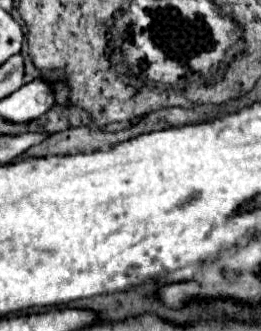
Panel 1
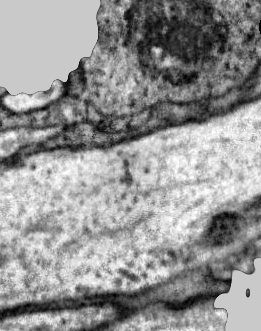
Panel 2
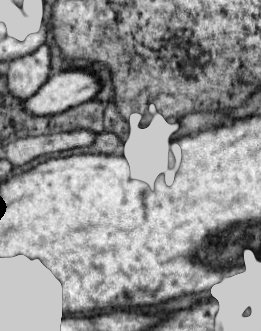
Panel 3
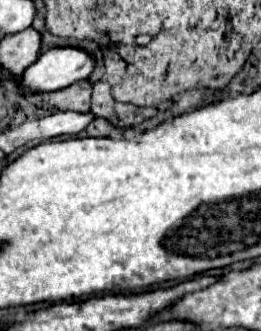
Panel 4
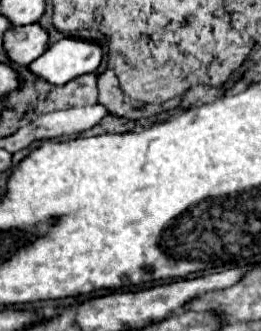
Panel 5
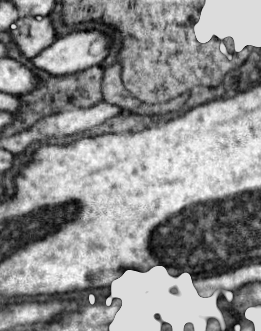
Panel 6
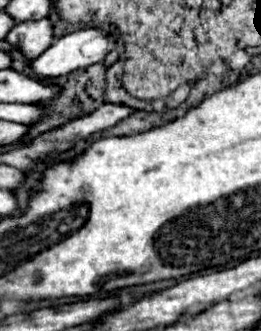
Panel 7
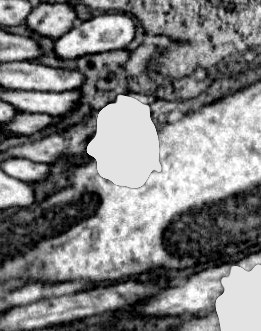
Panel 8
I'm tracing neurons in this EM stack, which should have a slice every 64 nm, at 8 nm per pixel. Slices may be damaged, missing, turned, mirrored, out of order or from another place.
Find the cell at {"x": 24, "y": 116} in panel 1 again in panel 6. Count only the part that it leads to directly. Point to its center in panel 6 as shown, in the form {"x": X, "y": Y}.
{"x": 81, "y": 50}

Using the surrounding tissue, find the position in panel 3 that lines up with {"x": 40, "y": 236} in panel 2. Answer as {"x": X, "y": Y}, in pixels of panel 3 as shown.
{"x": 53, "y": 248}

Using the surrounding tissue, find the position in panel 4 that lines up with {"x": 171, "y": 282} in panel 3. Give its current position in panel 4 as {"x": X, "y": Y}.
{"x": 159, "y": 268}

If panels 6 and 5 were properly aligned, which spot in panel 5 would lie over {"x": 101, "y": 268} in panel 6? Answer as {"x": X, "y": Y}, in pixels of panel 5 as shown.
{"x": 110, "y": 266}

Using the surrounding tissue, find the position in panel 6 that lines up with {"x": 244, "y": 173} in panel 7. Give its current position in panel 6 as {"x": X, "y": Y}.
{"x": 244, "y": 177}

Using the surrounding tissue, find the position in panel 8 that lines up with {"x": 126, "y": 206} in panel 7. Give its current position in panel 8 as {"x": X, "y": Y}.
{"x": 132, "y": 199}

